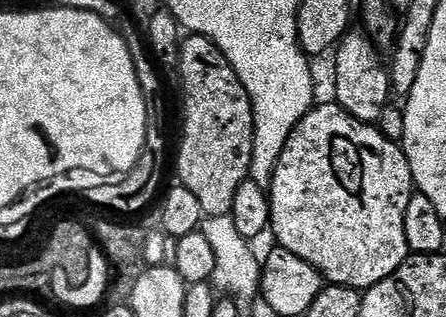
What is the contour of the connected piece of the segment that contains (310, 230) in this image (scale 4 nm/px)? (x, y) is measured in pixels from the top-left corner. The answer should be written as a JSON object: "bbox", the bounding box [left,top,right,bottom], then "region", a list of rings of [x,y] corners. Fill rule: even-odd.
{"bbox":[267,101,415,289],"region":[[[329,101],[322,107],[320,105],[314,106],[302,117],[299,125],[295,125],[291,137],[287,137],[287,145],[279,157],[279,165],[275,165],[275,173],[267,190],[269,192],[269,204],[271,205],[269,226],[271,235],[277,238],[275,240],[276,246],[295,253],[295,257],[303,257],[303,261],[307,261],[307,265],[314,267],[321,275],[322,280],[338,283],[344,287],[368,289],[375,286],[379,281],[391,277],[391,273],[395,273],[395,269],[399,269],[399,265],[403,265],[411,254],[407,245],[405,218],[407,217],[407,205],[415,193],[415,188],[411,165],[405,156],[405,148],[401,146],[400,142],[389,140],[374,124],[359,122],[354,115],[344,111],[336,101]]]}

